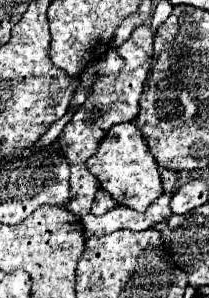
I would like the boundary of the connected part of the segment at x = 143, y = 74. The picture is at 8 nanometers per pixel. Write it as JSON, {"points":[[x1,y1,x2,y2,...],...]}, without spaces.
{"points":[[139,26,133,30,131,38,117,48,117,54,125,60,125,66,111,76,99,76,97,82,93,84,91,94,87,96,85,104,73,114,71,122,65,126,65,130,61,132,61,136,55,140,53,150,63,156,69,162,71,168,71,180,69,180,69,188,71,188,71,200,65,204,65,208,77,216,85,216,91,210,91,202,95,198,95,192,99,190,97,178,93,178,93,174,87,170,85,162,93,156,93,152,97,152,97,144,105,138,105,134,109,132,109,128,113,128,115,124,121,122,131,122,137,118,139,112,139,96,143,92,143,82,147,78,149,66,151,66,151,58,153,58,153,32,149,26]]}

